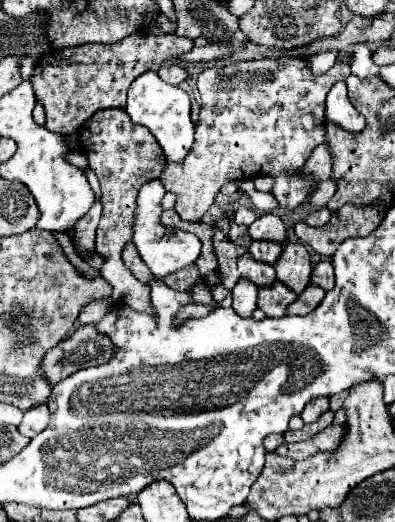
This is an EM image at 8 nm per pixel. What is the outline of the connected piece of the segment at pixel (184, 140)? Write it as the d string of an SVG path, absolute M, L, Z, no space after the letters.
M148 70L130 84L126 112L130 116L148 116L148 128L162 146L168 160L180 162L192 148L194 124L190 120L190 98L182 88L160 80L160 76L154 70Z

